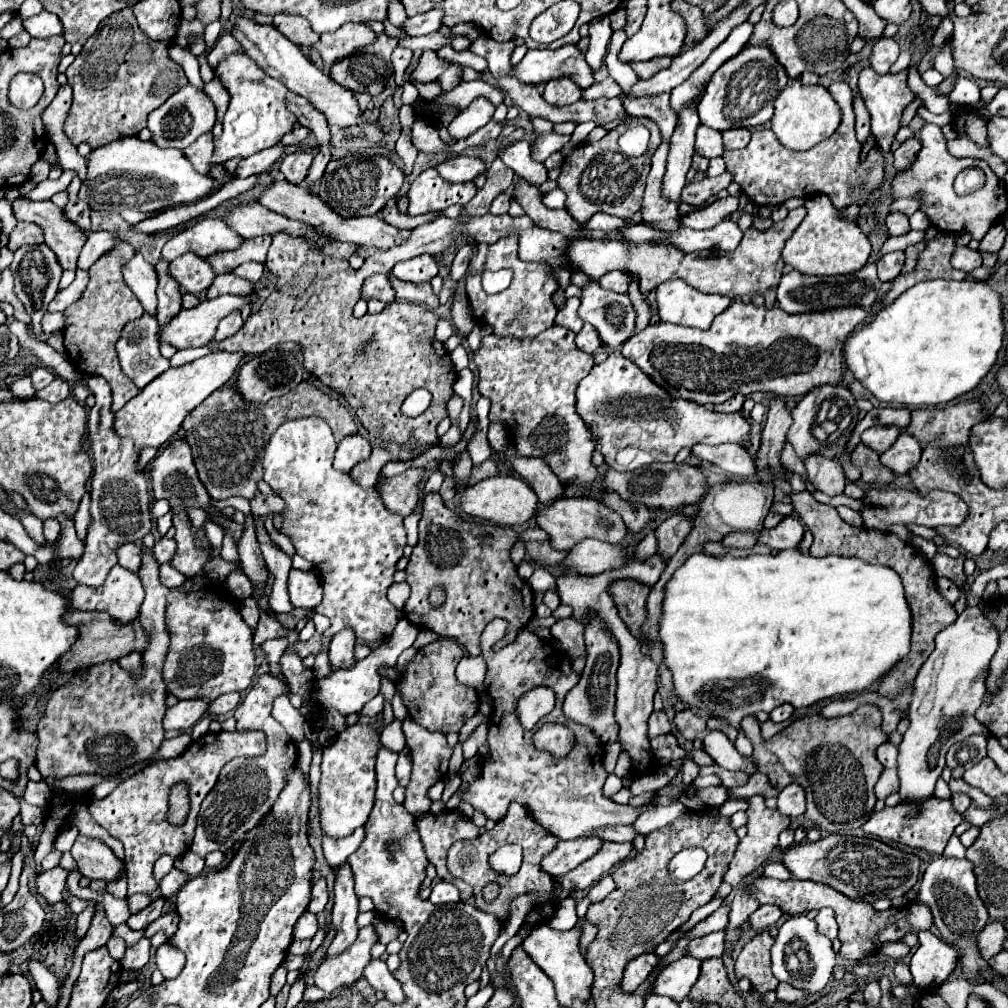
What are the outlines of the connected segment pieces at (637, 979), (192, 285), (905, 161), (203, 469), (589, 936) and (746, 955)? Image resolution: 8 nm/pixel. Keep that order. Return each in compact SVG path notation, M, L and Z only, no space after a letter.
M644 953L644 955L636 957L634 961L630 961L622 975L622 985L620 985L622 991L634 993L642 983L648 981L656 963L658 963L658 957L654 953Z
M186 253L170 261L168 271L170 271L170 277L178 281L182 291L194 293L194 295L200 291L206 291L216 277L216 271L208 263L208 259L196 257L194 253Z
M912 137L906 139L896 151L894 151L894 167L896 169L908 169L908 165L912 163L912 157L920 151L920 139Z
M302 381L296 393L288 393L288 397L278 397L264 405L246 405L232 387L234 383L228 383L216 393L212 393L206 399L206 403L198 405L198 409L192 411L182 423L182 427L186 429L186 439L192 447L192 457L198 469L198 477L204 483L210 497L216 501L234 495L240 495L250 501L260 493L258 483L262 481L262 473L264 473L262 455L272 433L284 421L296 417L312 417L312 415L320 417L330 425L336 441L342 441L344 437L358 433L356 421L350 409L346 407L346 403L338 399L334 393L322 391L320 387L308 381Z
M582 921L582 939L580 939L580 951L582 953L586 953L588 951L588 947L592 945L592 941L596 939L596 933L598 933L598 927L594 925L594 923L590 923L590 921Z
M764 931L756 935L750 943L742 947L742 953L736 959L736 977L748 979L756 993L766 993L776 989L778 979L772 975L772 961L770 961L770 947L774 939Z

